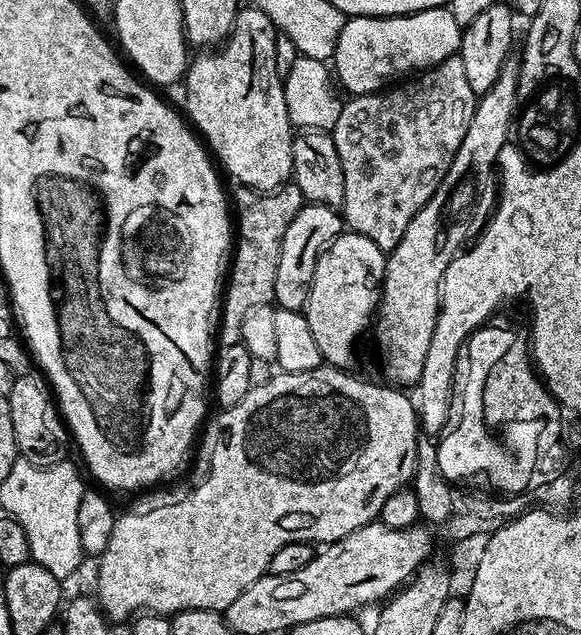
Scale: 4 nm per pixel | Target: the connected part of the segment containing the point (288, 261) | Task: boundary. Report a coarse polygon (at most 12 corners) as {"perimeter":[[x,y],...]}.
{"perimeter":[[304,204],[283,232],[274,304],[302,310],[319,255],[344,232]]}

